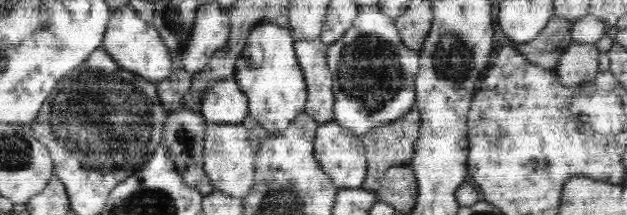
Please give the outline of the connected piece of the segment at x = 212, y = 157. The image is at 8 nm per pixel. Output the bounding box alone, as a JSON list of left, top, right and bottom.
[204,123,255,198]

